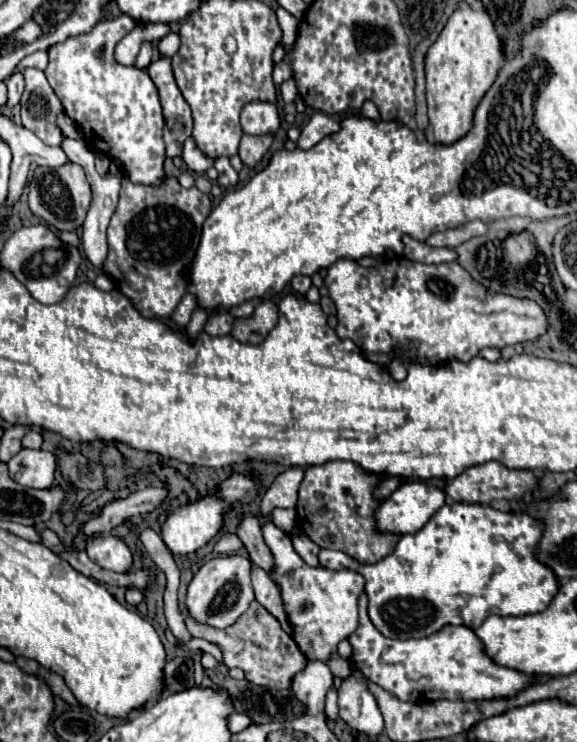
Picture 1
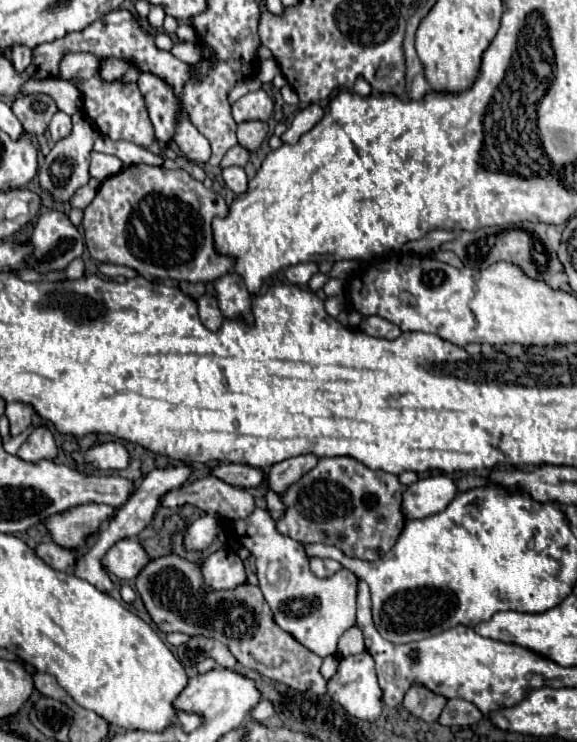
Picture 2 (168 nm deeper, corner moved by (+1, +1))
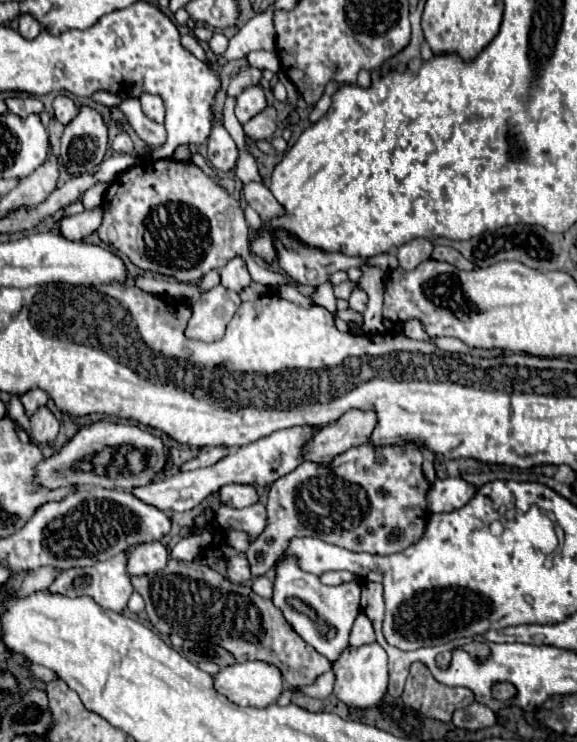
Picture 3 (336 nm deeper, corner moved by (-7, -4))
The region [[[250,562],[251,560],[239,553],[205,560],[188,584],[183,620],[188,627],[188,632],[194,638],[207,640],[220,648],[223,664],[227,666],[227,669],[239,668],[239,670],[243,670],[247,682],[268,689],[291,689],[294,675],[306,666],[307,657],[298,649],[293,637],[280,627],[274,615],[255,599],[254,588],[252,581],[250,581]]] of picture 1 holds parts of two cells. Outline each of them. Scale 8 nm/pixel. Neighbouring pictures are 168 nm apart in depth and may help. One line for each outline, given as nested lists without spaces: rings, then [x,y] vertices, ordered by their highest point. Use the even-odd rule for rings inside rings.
[[[217,556],[205,560],[188,584],[184,614],[192,617],[197,624],[226,629],[236,623],[248,611],[250,603],[255,599],[251,580],[251,560],[245,556]]]
[[[257,599],[250,603],[248,611],[236,623],[226,629],[220,630],[197,624],[192,617],[186,614],[183,620],[188,627],[188,632],[194,638],[207,640],[220,648],[223,664],[227,666],[227,669],[243,670],[245,680],[255,686],[276,690],[291,689],[294,675],[306,666],[307,657],[298,649],[296,641],[280,627],[274,615],[257,602]]]

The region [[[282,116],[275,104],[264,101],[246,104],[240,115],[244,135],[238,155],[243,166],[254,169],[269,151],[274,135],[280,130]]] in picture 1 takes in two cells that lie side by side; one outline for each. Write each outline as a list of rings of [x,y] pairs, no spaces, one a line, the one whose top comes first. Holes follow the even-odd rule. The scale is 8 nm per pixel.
[[[264,101],[246,104],[240,115],[242,131],[252,136],[276,135],[281,119],[277,106]]]
[[[244,133],[237,155],[241,158],[243,166],[254,169],[269,151],[274,140],[273,137],[273,135],[252,136]]]

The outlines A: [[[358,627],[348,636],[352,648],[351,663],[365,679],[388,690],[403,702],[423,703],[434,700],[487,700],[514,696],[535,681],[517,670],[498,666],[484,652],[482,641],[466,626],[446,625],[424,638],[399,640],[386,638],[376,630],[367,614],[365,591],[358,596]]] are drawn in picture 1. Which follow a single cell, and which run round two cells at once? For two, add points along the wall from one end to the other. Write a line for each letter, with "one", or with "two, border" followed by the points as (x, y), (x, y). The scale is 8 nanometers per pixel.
A: one

